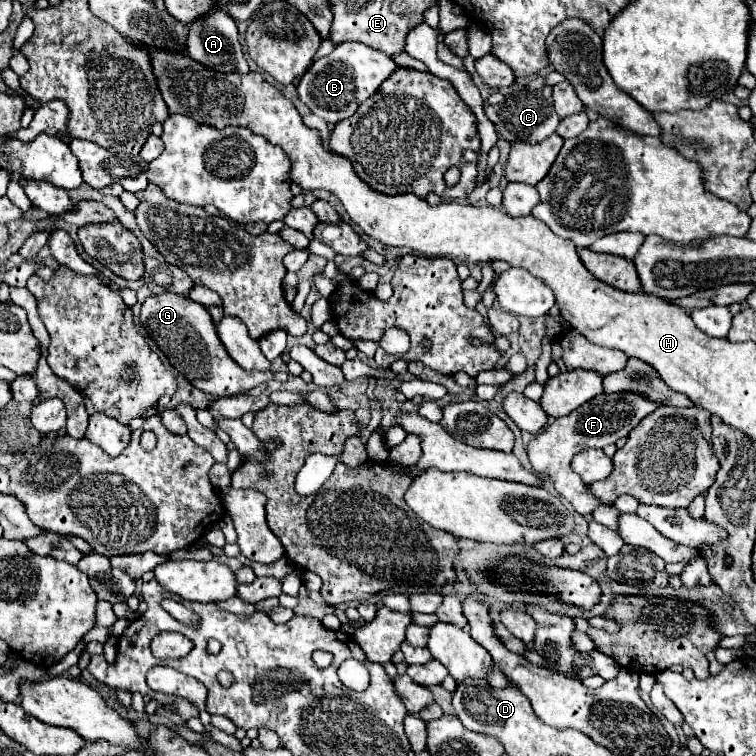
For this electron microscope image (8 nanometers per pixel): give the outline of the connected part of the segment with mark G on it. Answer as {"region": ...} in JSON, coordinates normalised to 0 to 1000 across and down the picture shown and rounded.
{"region":[[[233,388],[198,390],[185,406],[185,427],[193,435],[193,446],[220,470],[225,483],[267,520],[280,525],[304,525],[362,501],[360,491],[323,491],[317,483],[310,483],[288,451],[275,409],[249,393],[238,393]]]}

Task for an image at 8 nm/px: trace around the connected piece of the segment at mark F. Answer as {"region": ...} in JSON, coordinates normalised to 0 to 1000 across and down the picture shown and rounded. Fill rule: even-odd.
{"region":[[[796,520],[791,525],[786,525],[786,530],[778,530],[775,536],[765,538],[762,544],[733,554],[728,562],[720,565],[720,573],[709,575],[698,591],[698,607],[704,612],[704,620],[709,623],[709,628],[725,631],[730,634],[735,649],[741,652],[741,657],[751,660],[757,665],[757,671],[772,681],[772,679],[783,679],[794,665],[780,655],[780,649],[775,647],[775,642],[770,639],[770,634],[765,628],[759,628],[757,618],[754,618],[754,607],[778,594],[778,591],[788,591],[796,594],[807,586],[815,586],[820,578],[828,578],[857,546],[862,546],[870,536],[857,530],[849,522],[839,522],[839,520]]]}

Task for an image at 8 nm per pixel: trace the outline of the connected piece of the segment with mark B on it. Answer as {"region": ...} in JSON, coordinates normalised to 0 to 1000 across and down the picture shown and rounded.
{"region":[[[450,57],[437,73],[413,83],[394,110],[394,128],[410,142],[410,147],[426,155],[434,163],[447,163],[463,155],[479,134],[492,128],[503,110],[521,94],[526,86],[508,70],[489,65],[479,57]]]}

